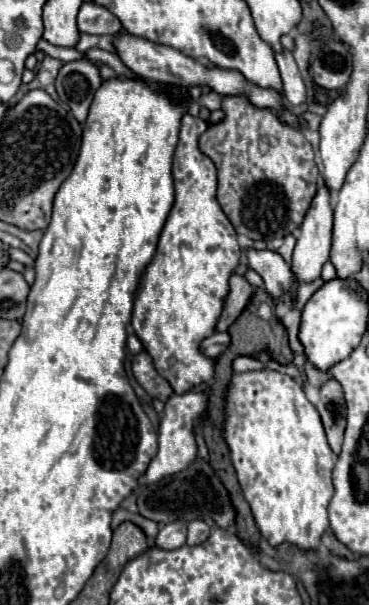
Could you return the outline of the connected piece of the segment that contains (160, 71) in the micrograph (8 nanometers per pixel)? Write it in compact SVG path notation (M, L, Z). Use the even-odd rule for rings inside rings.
M123 33L117 41L115 41L115 47L117 47L117 53L121 57L121 61L131 69L135 71L137 75L141 75L143 79L149 79L149 81L155 81L155 83L167 83L167 85L177 85L177 87L185 87L185 89L191 89L191 87L209 87L213 89L215 93L227 97L227 95L239 95L239 97L245 97L251 105L255 105L257 109L271 109L281 123L289 125L289 127L307 127L303 119L299 119L297 113L289 111L283 103L283 95L275 89L263 89L263 87L257 87L253 85L251 81L247 81L239 71L235 69L221 69L221 67L207 67L203 63L199 63L197 59L193 57L187 57L183 55L181 51L173 49L173 47L167 47L167 45L159 45L159 43L151 43L147 39L141 39L141 37L133 37L133 35L127 35Z

